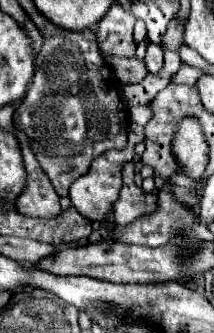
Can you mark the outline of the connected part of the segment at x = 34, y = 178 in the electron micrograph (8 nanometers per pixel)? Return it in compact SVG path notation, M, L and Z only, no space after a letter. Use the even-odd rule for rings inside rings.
M16 127L16 137L22 145L24 155L24 167L26 167L26 187L22 189L16 205L18 211L32 217L56 217L60 213L60 197L52 189L52 183L48 181L48 175L42 171L42 167L36 161L36 155L30 149L30 141L22 129Z

